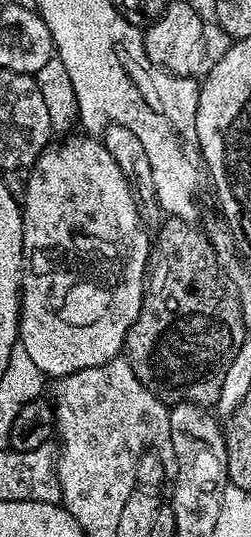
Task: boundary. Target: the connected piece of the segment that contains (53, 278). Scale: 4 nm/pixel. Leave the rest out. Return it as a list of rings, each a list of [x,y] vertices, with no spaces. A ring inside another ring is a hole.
[[[92,135],[84,137],[69,136],[61,145],[49,144],[41,151],[36,164],[30,169],[26,177],[24,195],[22,198],[22,212],[24,214],[24,271],[20,279],[20,336],[18,343],[26,347],[30,359],[38,371],[44,373],[45,378],[59,379],[70,375],[74,371],[82,371],[86,367],[98,367],[107,361],[113,361],[121,356],[124,340],[134,323],[138,319],[138,311],[144,302],[146,292],[146,270],[150,265],[150,233],[144,230],[142,210],[132,192],[130,183],[122,175],[118,163],[114,163],[114,155],[106,151],[103,140]]]

